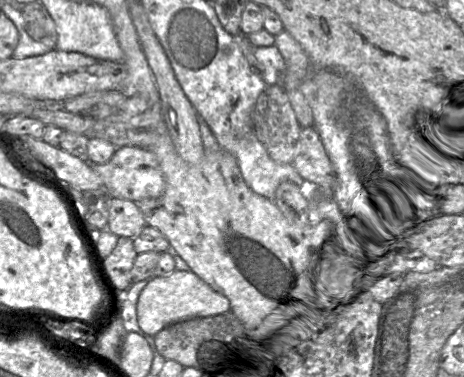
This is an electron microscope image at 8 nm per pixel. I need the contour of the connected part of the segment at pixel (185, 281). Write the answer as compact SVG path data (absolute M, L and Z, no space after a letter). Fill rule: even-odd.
M175 270L168 276L152 277L137 302L137 321L147 334L155 336L179 321L213 316L230 311L230 301L215 291L193 271Z

